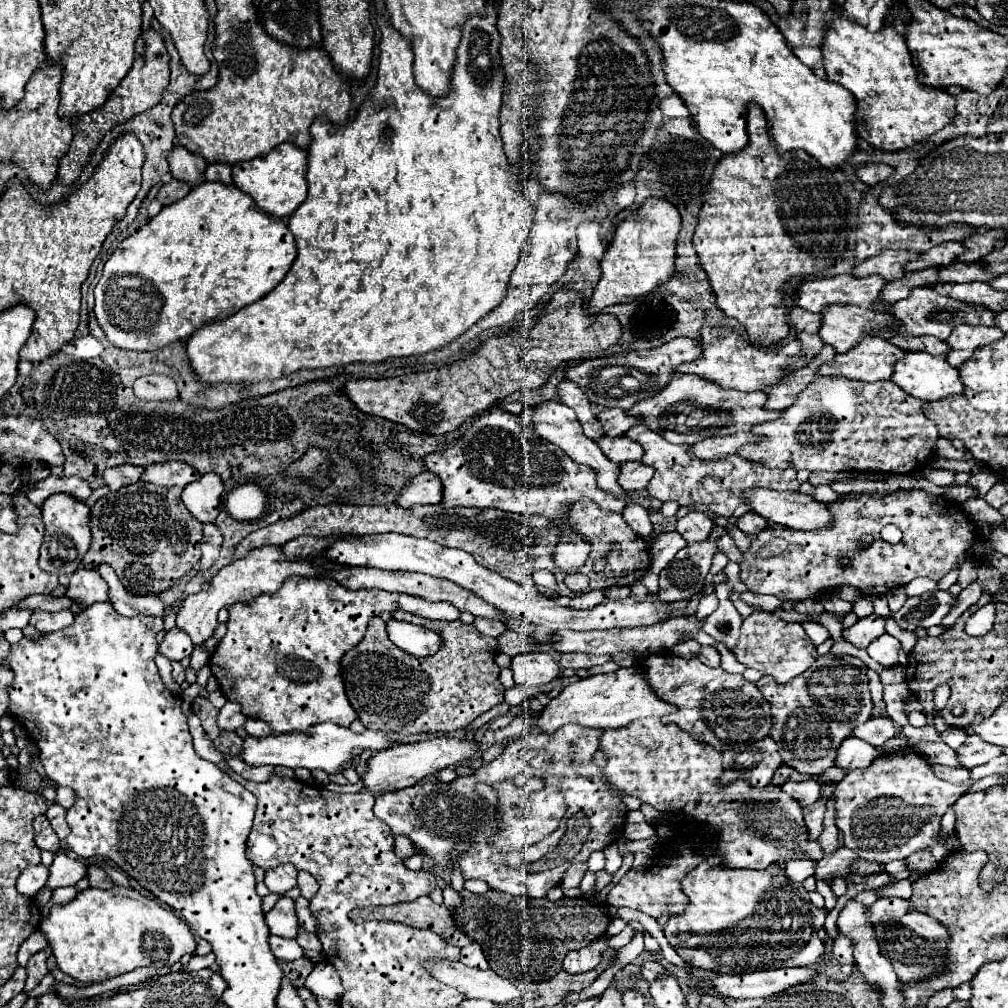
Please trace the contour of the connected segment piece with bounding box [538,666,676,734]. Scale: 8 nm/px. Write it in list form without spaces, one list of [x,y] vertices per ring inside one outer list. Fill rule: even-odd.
[[[630,666],[630,668],[618,668],[616,672],[610,674],[588,676],[566,686],[542,710],[538,718],[538,726],[546,734],[554,734],[564,724],[580,724],[583,727],[596,729],[620,728],[630,724],[632,720],[640,720],[648,716],[666,716],[672,714],[674,710],[676,706],[662,702],[662,698],[658,698],[654,690],[650,690],[650,684],[646,682],[642,670]]]

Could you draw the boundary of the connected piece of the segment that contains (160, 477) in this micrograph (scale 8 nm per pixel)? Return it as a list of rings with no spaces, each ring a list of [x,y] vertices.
[[[162,462],[162,464],[150,464],[146,466],[146,472],[142,474],[142,482],[152,482],[158,486],[180,486],[198,480],[202,474],[198,474],[194,468],[190,468],[186,462]]]

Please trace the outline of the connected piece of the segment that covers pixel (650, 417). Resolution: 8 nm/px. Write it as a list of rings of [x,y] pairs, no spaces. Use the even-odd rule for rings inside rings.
[[[682,374],[662,388],[654,398],[646,398],[626,410],[632,416],[642,416],[650,430],[656,430],[672,444],[694,444],[708,436],[726,436],[732,432],[750,432],[754,424],[780,418],[782,412],[764,408],[766,392],[726,390],[716,382],[708,382],[696,374]]]

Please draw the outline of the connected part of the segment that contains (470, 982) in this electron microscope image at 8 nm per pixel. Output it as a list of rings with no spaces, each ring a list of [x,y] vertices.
[[[436,960],[426,966],[430,974],[460,990],[466,998],[480,998],[480,1000],[490,1000],[496,1004],[508,1004],[516,1000],[516,994],[522,994],[514,982],[498,976],[494,970],[480,970],[480,968],[468,968],[462,962],[446,962],[446,960]]]

